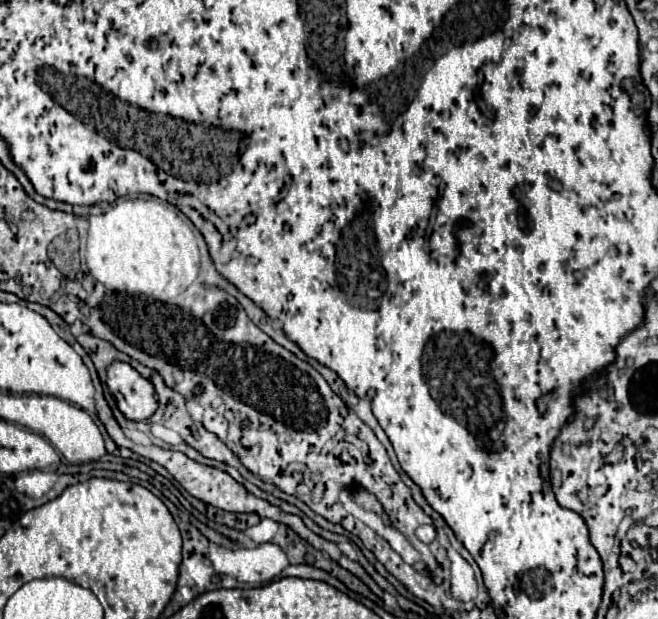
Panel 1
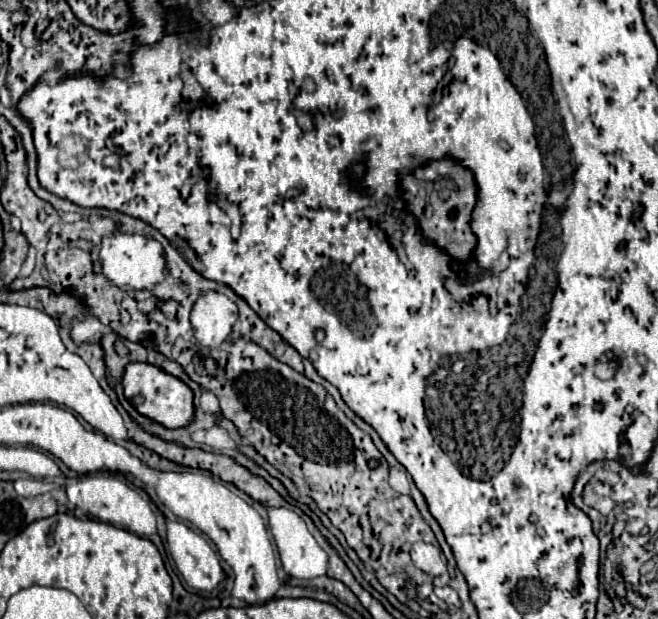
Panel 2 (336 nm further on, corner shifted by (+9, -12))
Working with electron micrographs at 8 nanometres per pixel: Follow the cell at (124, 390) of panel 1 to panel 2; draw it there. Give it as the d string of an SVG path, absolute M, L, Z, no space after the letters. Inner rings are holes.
M144 362L128 364L122 376L122 386L124 386L124 396L132 402L132 406L140 414L162 424L164 428L182 428L192 420L192 414L194 414L192 390L178 378L166 374L164 370L152 364L144 364Z

